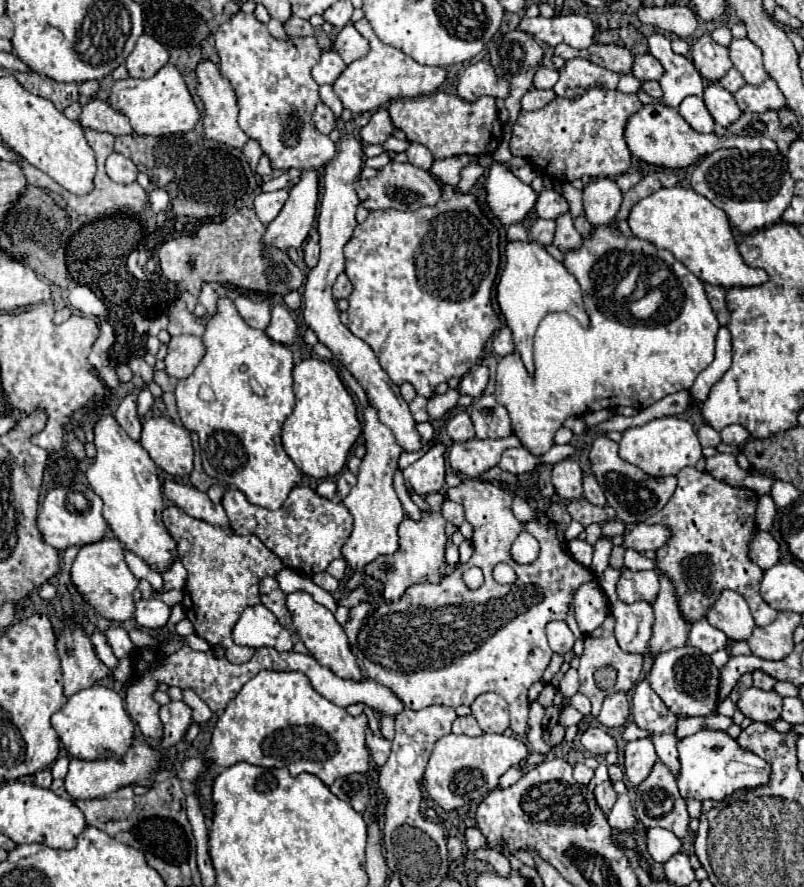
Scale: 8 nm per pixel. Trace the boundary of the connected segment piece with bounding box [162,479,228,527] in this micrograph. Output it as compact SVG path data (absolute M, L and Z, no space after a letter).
M166 479L162 489L164 489L164 495L174 505L178 505L182 511L186 511L188 515L202 519L202 521L208 521L212 525L220 525L220 527L228 525L228 517L226 517L224 507L212 503L210 497L206 493L198 491L196 487L188 487L188 485Z

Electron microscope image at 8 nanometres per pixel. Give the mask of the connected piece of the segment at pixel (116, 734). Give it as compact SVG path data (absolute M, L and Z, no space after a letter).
M90 687L68 697L66 705L52 717L60 741L64 743L70 757L94 761L98 757L122 757L134 739L136 725L124 709L124 699L108 687Z

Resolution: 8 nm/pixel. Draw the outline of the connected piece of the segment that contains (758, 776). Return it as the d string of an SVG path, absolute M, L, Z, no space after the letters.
M700 729L698 733L680 739L678 759L678 787L684 799L722 801L738 789L758 789L770 781L770 765L762 757L756 757L756 753L748 753L748 749L740 747L738 741L732 739L726 731Z

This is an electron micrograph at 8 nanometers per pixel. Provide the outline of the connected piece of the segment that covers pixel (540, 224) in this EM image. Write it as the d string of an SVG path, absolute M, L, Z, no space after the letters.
M538 217L530 225L530 235L540 245L550 245L554 239L554 231L556 231L556 221L546 221Z

